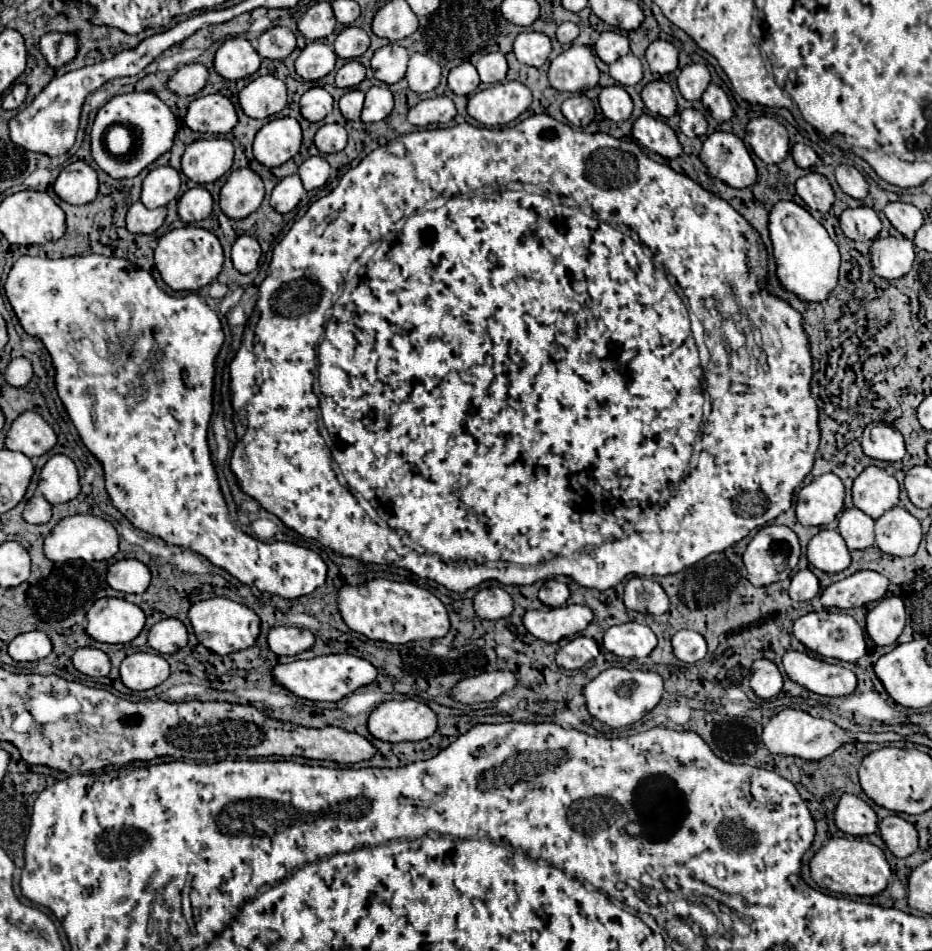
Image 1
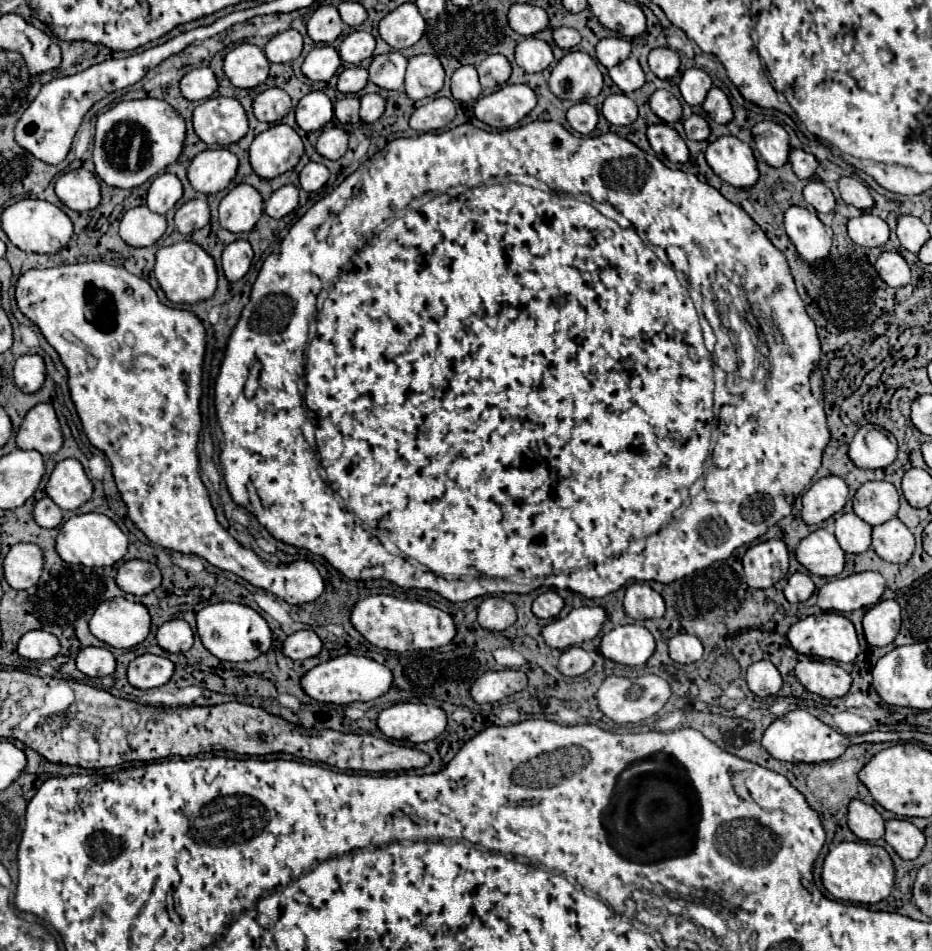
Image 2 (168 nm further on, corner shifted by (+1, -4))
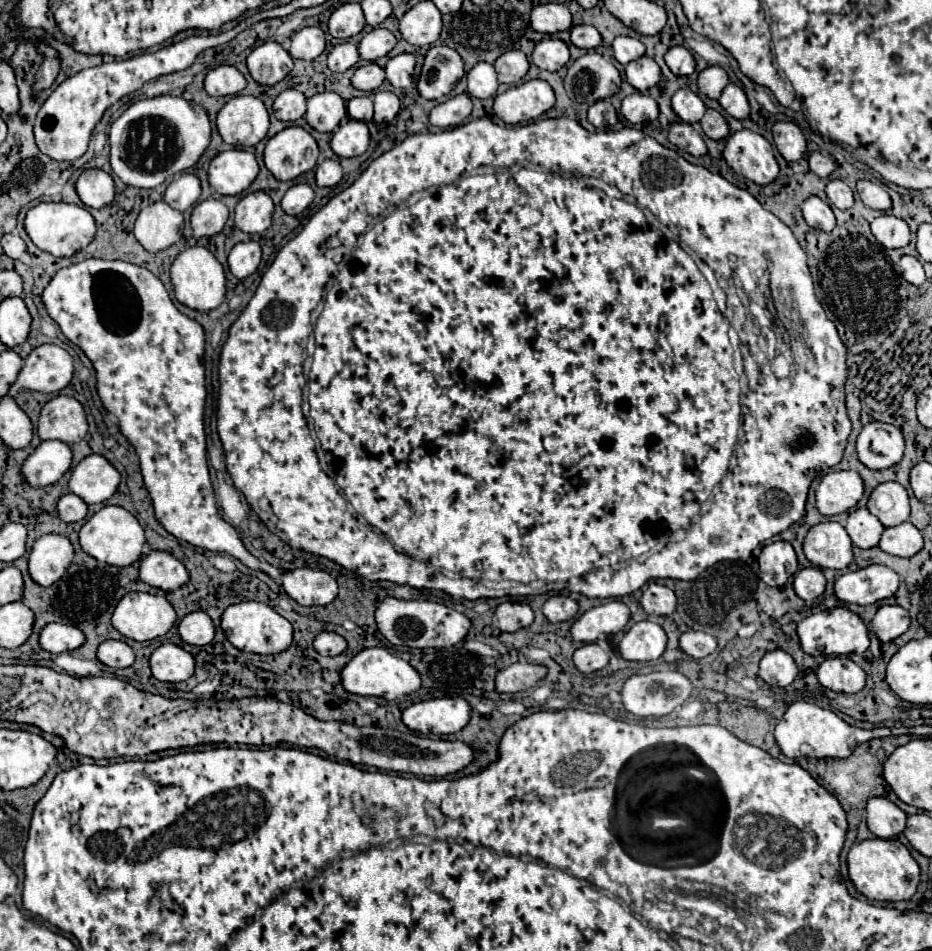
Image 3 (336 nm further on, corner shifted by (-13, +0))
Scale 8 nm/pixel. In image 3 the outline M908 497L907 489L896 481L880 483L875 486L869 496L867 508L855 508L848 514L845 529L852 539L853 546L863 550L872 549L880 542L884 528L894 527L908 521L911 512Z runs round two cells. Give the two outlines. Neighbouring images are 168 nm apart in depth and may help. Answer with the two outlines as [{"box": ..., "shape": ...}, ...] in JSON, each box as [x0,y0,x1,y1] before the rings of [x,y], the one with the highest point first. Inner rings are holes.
[{"box":[867,481,910,528],"shape":[[[896,481],[880,483],[872,490],[867,509],[878,517],[885,528],[900,525],[910,518],[910,503],[907,489]]]},{"box":[845,508,884,550],"shape":[[[867,508],[851,510],[845,524],[853,546],[863,550],[878,545],[884,528],[882,523],[879,523],[878,517],[871,515]]]}]

